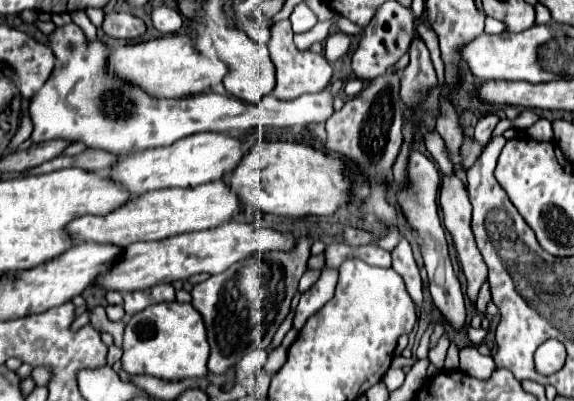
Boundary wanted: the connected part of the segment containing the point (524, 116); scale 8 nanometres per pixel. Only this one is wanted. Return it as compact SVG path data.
M523 109L515 119L503 119L496 125L491 139L495 136L502 135L507 129L517 129L517 131L525 131L527 127L531 127L537 121L537 113L533 113L531 109Z

